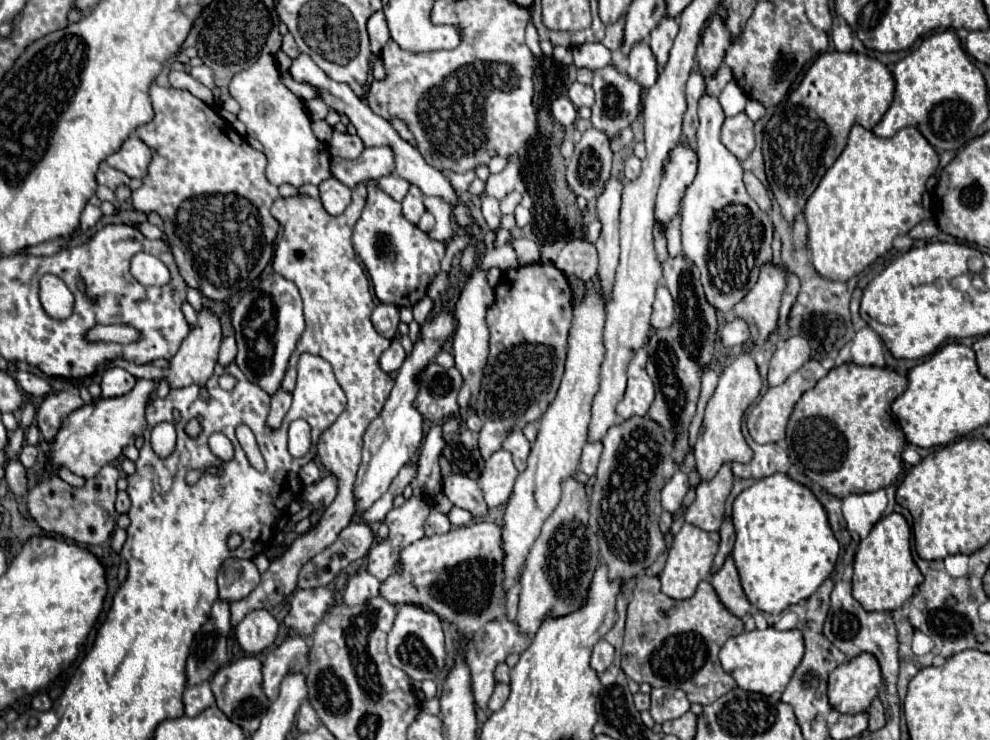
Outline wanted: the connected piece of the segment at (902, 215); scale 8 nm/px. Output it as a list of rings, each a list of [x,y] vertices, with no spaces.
[[[853,125],[847,147],[827,169],[815,193],[807,199],[805,205],[805,219],[809,225],[809,249],[817,273],[825,279],[845,283],[853,275],[861,273],[867,265],[871,265],[877,257],[885,255],[893,247],[893,239],[897,235],[909,233],[919,221],[925,219],[921,197],[925,193],[927,179],[935,173],[937,167],[939,155],[919,129],[905,127],[893,137],[883,139],[861,125]]]

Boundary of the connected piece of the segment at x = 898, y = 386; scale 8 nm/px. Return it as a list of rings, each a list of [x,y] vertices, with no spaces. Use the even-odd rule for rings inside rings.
[[[843,363],[833,367],[827,377],[803,393],[797,401],[787,425],[787,441],[797,455],[797,463],[805,469],[805,475],[825,487],[831,495],[843,499],[851,493],[871,493],[881,487],[889,487],[903,469],[901,451],[905,447],[905,435],[893,417],[893,401],[907,389],[907,377],[889,367],[863,367],[855,363]]]

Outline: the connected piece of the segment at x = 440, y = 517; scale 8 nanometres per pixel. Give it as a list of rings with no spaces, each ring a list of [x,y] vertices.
[[[431,511],[429,517],[427,517],[427,523],[425,523],[425,535],[431,537],[431,535],[437,535],[437,533],[447,533],[451,529],[451,523],[447,519],[447,515],[439,513],[439,511]]]

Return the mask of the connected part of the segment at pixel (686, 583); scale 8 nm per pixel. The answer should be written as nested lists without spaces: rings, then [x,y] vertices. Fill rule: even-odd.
[[[685,523],[681,531],[673,539],[673,547],[667,557],[667,565],[663,573],[659,575],[661,579],[661,591],[669,595],[671,599],[689,599],[695,595],[697,585],[709,577],[713,557],[715,557],[715,543],[719,547],[719,533],[707,533],[695,525]]]

